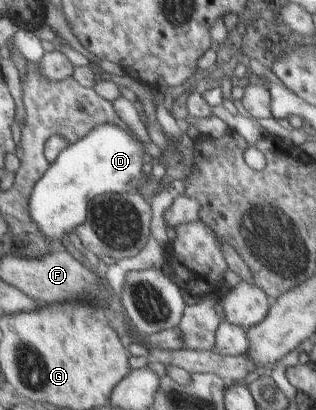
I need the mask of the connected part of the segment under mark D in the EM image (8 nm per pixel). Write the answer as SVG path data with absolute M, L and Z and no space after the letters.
M104 122L92 128L78 143L66 148L39 181L30 200L30 216L40 232L46 238L60 241L86 222L90 204L98 196L135 192L142 187L142 156L146 154L143 150L146 143L132 126Z

